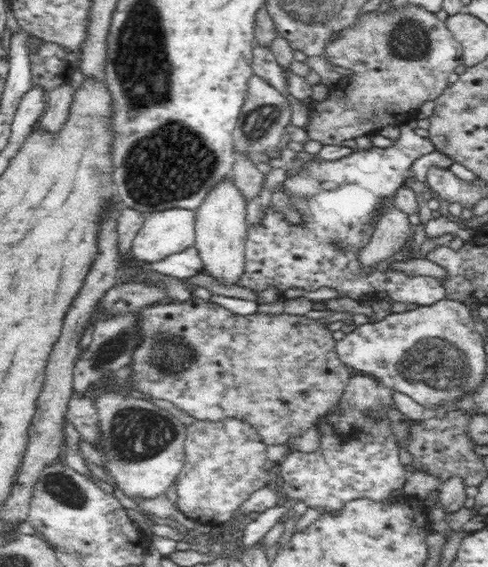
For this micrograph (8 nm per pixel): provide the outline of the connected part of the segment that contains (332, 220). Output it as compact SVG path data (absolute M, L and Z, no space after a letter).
M415 119L400 126L401 135L391 147L373 146L367 150L351 152L333 161L317 158L304 163L301 169L295 164L291 173L286 175L283 181L283 192L287 195L291 207L301 215L301 223L299 225L289 223L287 217L270 204L263 211L261 221L248 228L244 270L237 278L236 285L256 294L275 287L280 295L287 289L303 289L309 293L319 291L319 289L333 289L335 293L341 293L339 297L347 297L353 301L366 301L367 297L373 297L367 293L389 293L387 297L395 303L414 303L417 306L431 306L439 300L446 299L447 291L437 278L427 275L409 275L399 269L390 269L388 265L384 269L377 268L377 266L364 267L360 262L360 253L369 245L377 221L381 217L381 207L384 207L389 197L394 197L399 187L412 179L411 164L422 155L435 151L432 141L428 137L415 133L415 127L417 127Z

